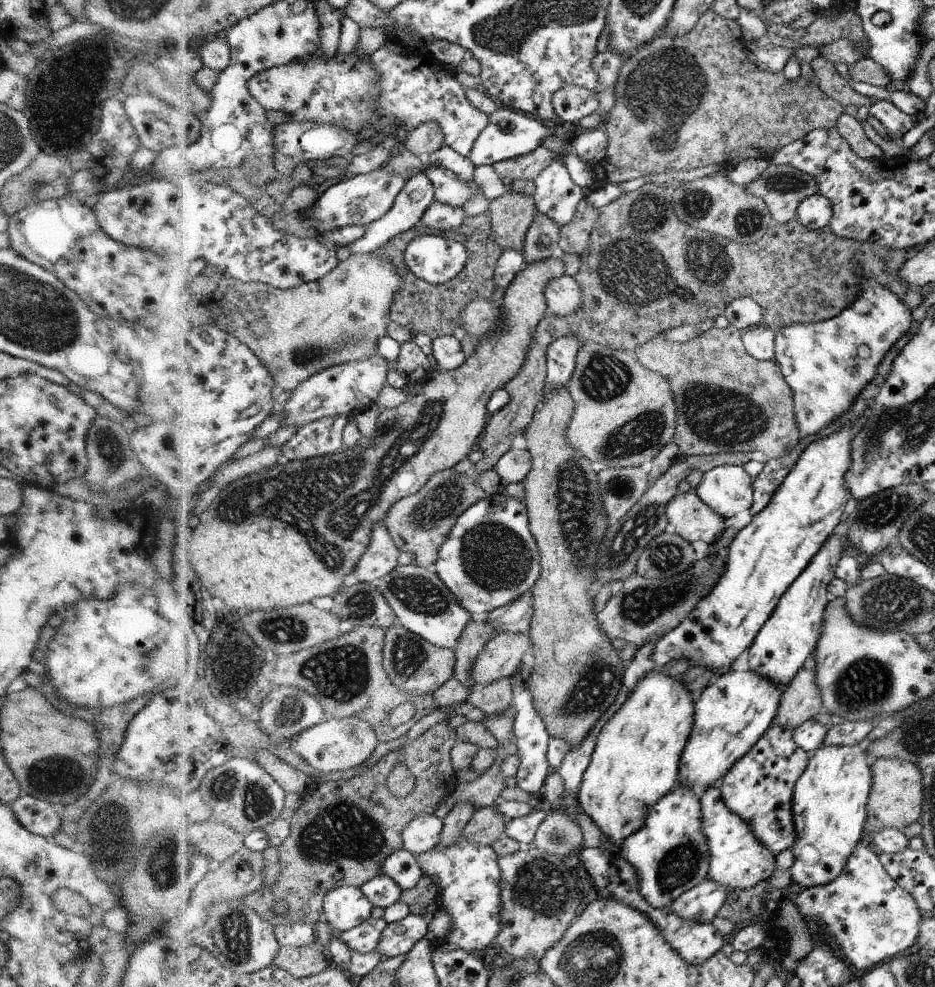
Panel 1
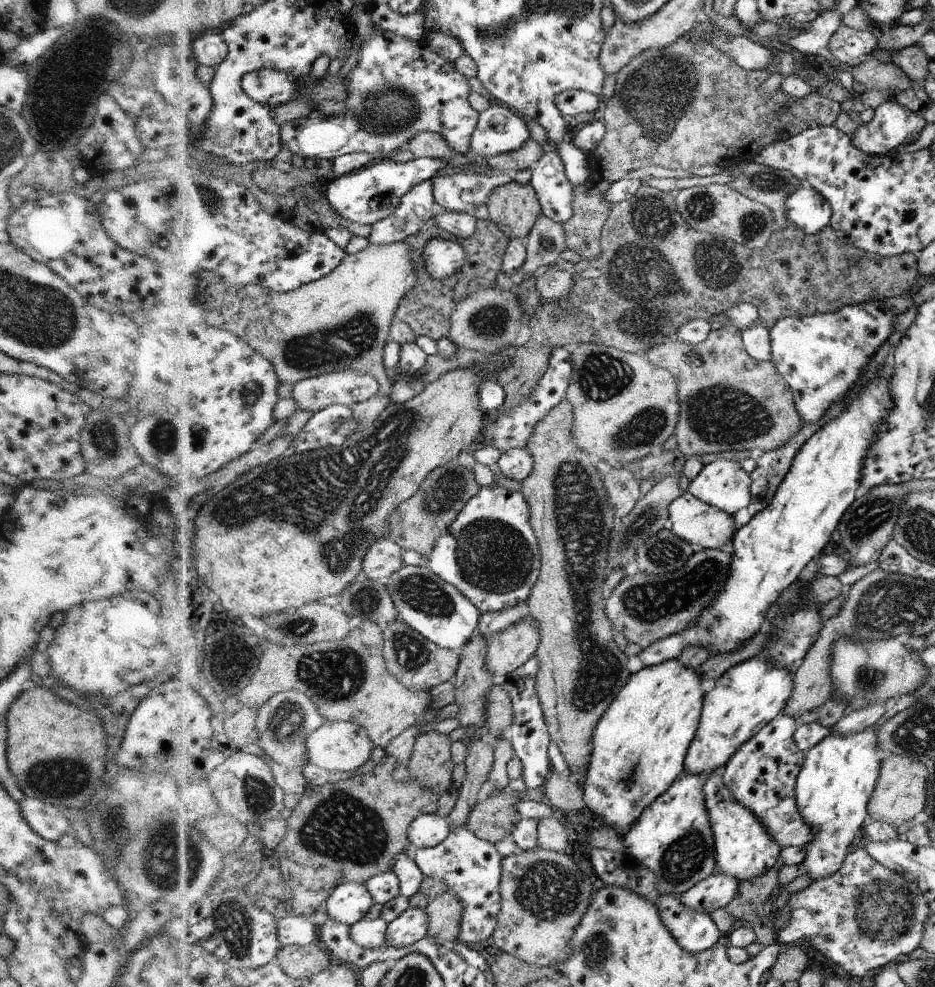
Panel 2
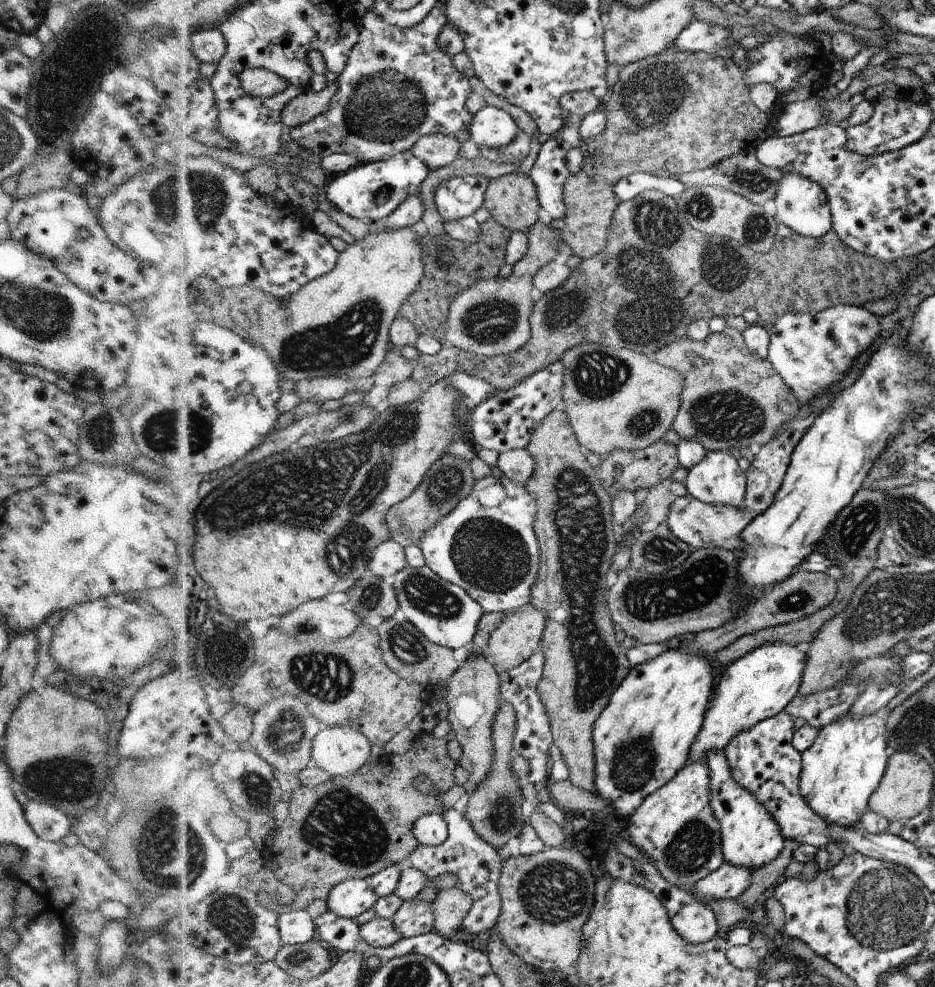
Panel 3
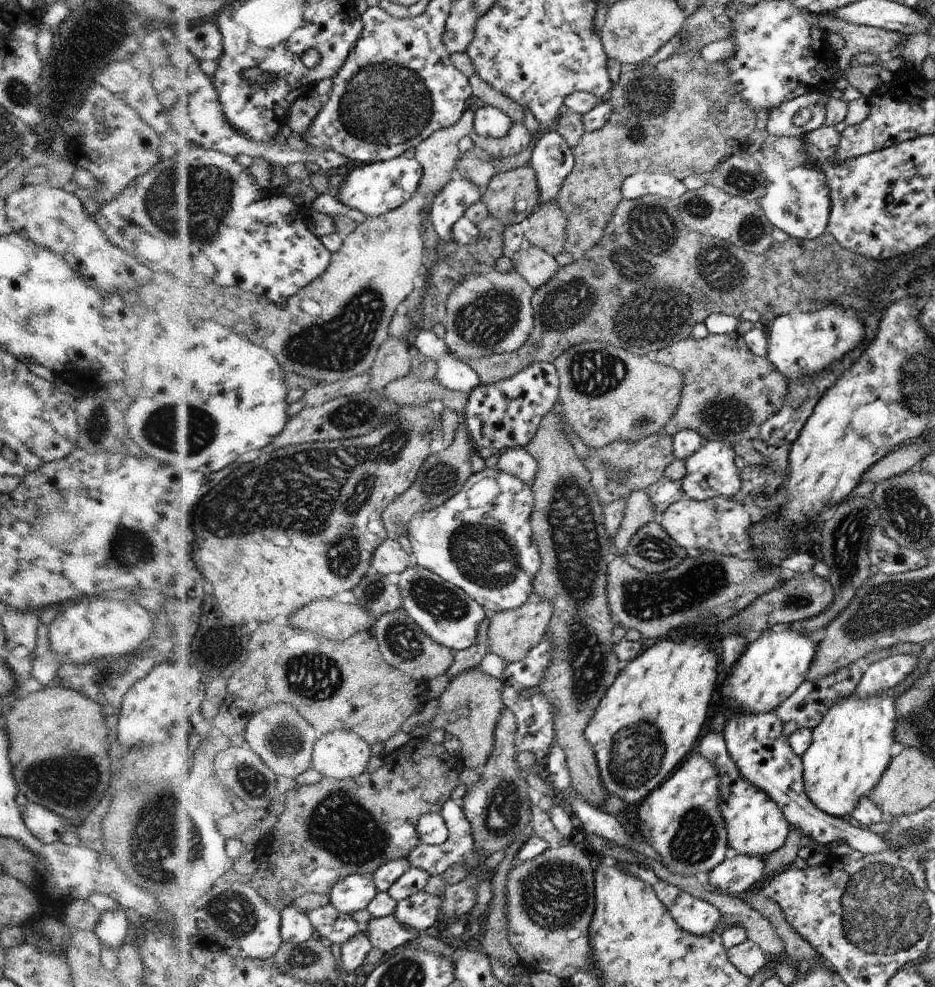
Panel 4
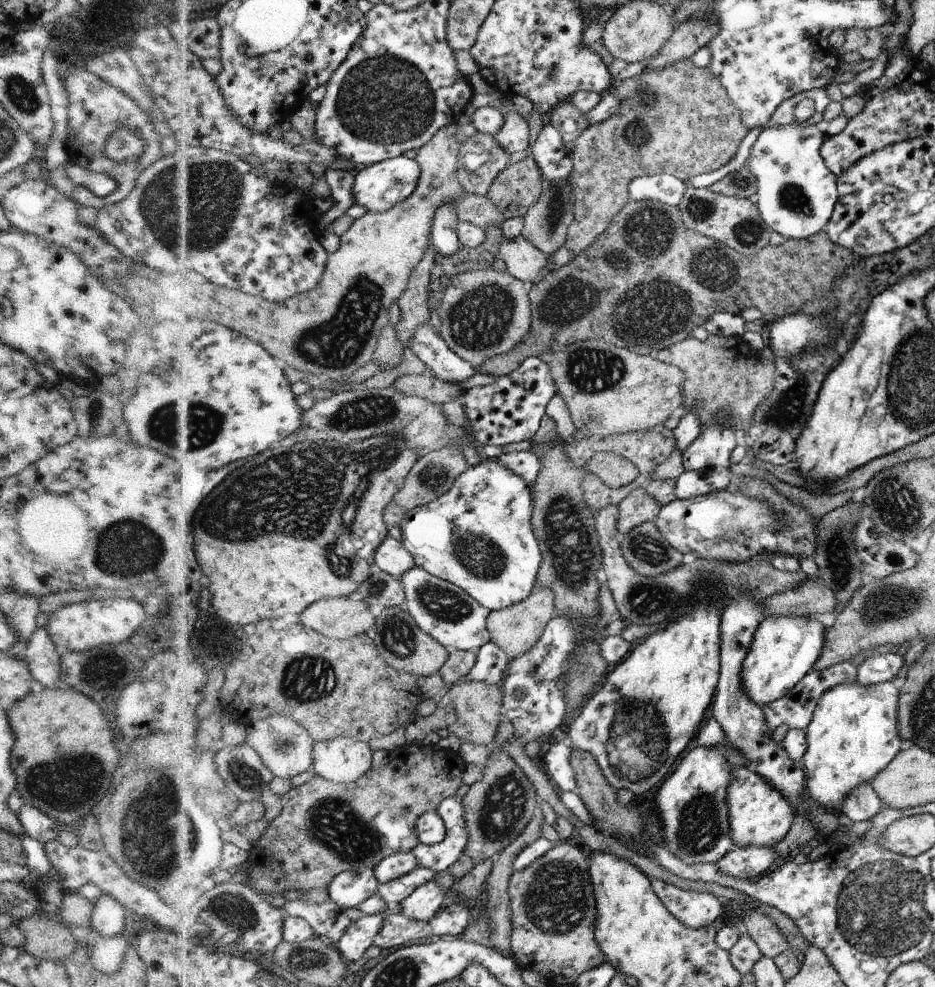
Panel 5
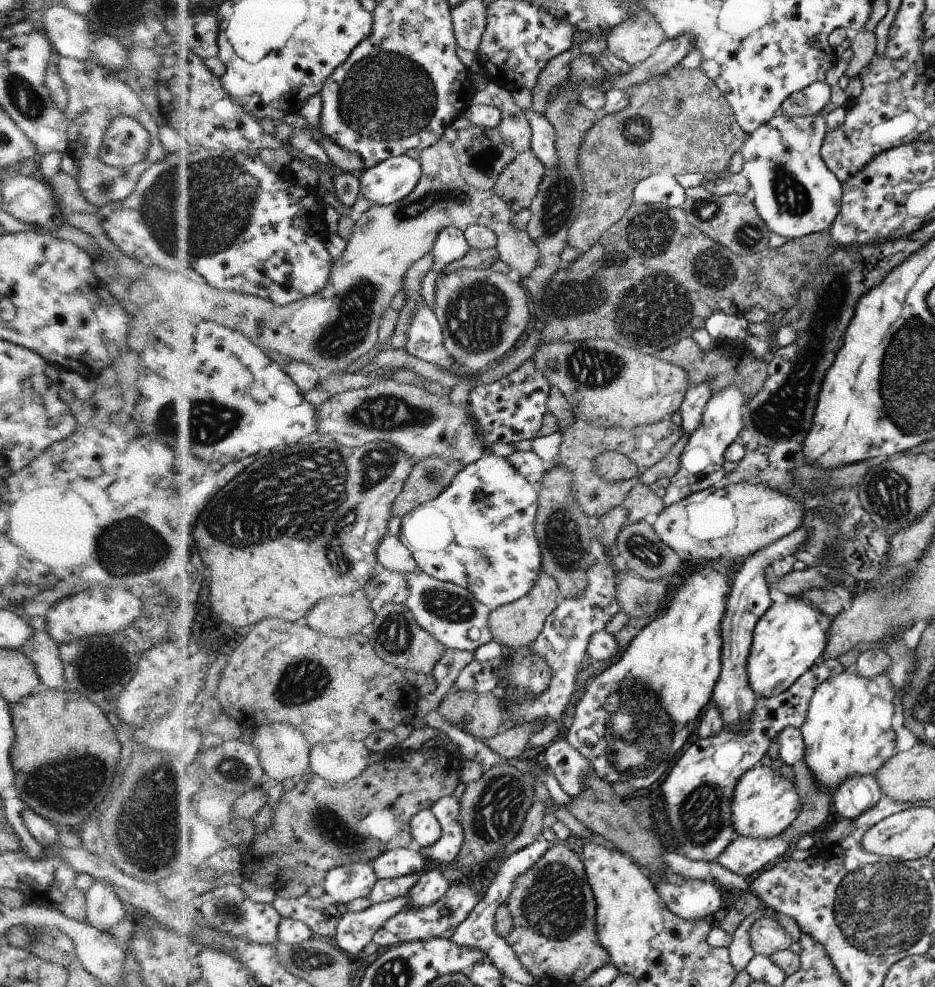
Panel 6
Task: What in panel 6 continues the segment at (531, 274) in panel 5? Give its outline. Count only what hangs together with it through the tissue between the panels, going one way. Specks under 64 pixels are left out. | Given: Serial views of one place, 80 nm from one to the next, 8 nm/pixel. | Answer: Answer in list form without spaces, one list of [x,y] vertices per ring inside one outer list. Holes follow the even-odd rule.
[[[444,137],[439,138],[433,146],[425,148],[421,152],[421,158],[423,164],[424,176],[417,186],[417,189],[404,200],[397,202],[396,204],[390,206],[380,206],[374,204],[374,206],[362,214],[362,218],[356,222],[353,232],[348,240],[348,248],[344,251],[344,254],[340,258],[334,260],[333,273],[330,277],[330,282],[328,286],[319,292],[318,294],[309,296],[308,298],[303,298],[300,302],[293,302],[292,304],[282,306],[276,304],[272,299],[262,298],[256,295],[250,295],[250,298],[238,298],[238,302],[242,302],[242,314],[246,314],[246,322],[242,322],[242,330],[250,330],[250,338],[266,350],[277,350],[282,353],[282,357],[289,359],[290,361],[300,361],[303,363],[308,363],[313,366],[323,375],[329,374],[342,374],[348,373],[350,366],[354,366],[358,360],[362,360],[366,354],[370,354],[376,346],[379,346],[378,340],[380,340],[380,328],[382,328],[382,321],[386,310],[390,308],[392,300],[402,292],[404,288],[404,282],[406,282],[406,276],[412,267],[426,256],[427,252],[431,252],[433,242],[436,241],[438,231],[444,228],[446,225],[456,225],[457,227],[464,230],[468,225],[484,225],[486,228],[493,230],[497,234],[497,251],[499,254],[499,259],[503,260],[509,266],[509,272],[511,276],[515,276],[521,282],[524,282],[528,278],[533,270],[537,268],[541,262],[541,252],[537,247],[537,243],[529,237],[529,234],[524,231],[519,231],[514,229],[510,224],[510,219],[514,216],[514,212],[511,208],[504,202],[496,193],[490,190],[480,190],[474,187],[470,187],[469,184],[462,178],[461,170],[459,169],[459,162],[456,156],[454,156],[454,149],[452,145],[448,143]]]

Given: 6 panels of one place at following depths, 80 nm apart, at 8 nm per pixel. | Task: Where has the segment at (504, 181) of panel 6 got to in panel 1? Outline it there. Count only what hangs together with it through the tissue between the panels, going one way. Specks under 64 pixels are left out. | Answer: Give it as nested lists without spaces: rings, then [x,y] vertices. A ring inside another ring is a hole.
[[[509,191],[491,200],[487,213],[492,230],[490,235],[502,246],[523,252],[524,236],[536,217],[537,202],[533,196]]]

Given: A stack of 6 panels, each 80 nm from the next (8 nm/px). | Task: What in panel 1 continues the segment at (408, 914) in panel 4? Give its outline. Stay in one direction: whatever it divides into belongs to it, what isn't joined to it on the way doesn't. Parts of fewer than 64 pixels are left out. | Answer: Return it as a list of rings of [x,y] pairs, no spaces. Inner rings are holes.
[[[411,914],[408,918],[389,924],[377,949],[386,959],[408,955],[427,936],[425,916]]]

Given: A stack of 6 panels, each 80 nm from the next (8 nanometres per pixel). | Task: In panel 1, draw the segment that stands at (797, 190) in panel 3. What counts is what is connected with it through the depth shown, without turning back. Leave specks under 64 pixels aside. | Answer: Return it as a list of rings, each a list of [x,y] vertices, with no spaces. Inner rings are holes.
[[[812,194],[796,206],[796,220],[806,230],[825,229],[832,218],[833,206],[824,195]]]

